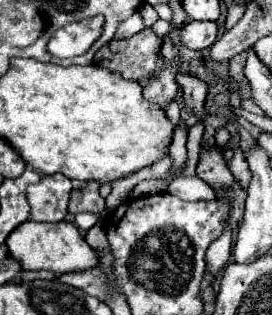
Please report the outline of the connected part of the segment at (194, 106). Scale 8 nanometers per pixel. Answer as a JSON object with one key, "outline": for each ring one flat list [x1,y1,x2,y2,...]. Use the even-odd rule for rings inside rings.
{"outline":[[178,73,176,75,176,81,178,85,182,87,182,99,184,99,184,105,194,111,194,115,204,121,208,119,208,113,204,109,204,101,206,101,206,83,202,83,200,79,192,77,192,75,182,75]]}

